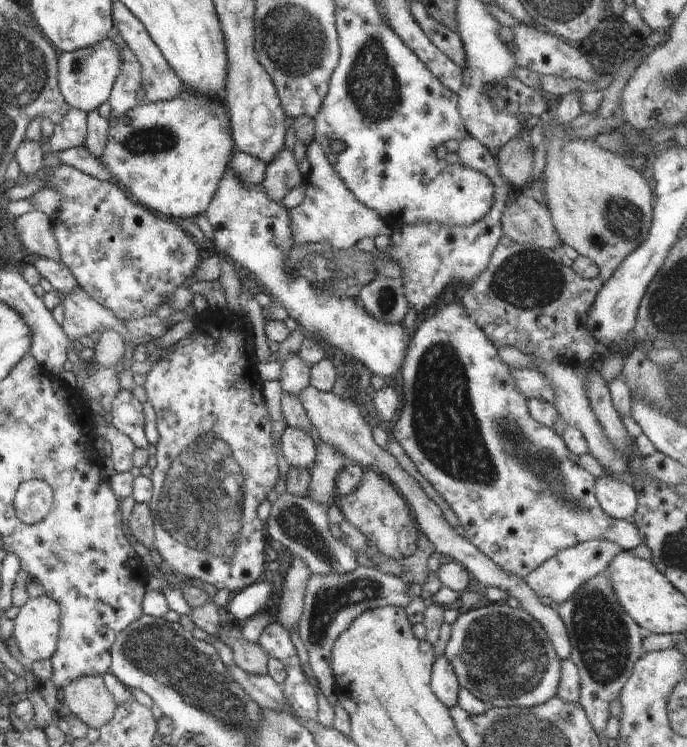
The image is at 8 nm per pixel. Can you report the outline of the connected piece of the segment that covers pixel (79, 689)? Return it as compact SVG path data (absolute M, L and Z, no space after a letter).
M87 675L59 689L60 702L90 728L99 730L114 716L116 702L101 677Z

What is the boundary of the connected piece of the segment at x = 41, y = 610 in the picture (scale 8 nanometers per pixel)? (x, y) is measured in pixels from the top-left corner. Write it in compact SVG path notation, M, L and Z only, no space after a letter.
M48 596L30 598L14 619L14 636L23 659L51 660L60 631L60 608Z

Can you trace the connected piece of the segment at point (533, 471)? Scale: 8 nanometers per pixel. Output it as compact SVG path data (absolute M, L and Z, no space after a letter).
M456 298L443 306L434 305L417 321L410 348L406 352L406 358L402 365L402 390L404 397L401 398L402 406L400 418L398 418L392 432L394 440L404 449L406 456L414 462L418 472L434 487L436 492L448 503L464 528L465 538L478 548L482 554L488 556L498 567L510 574L516 574L518 578L526 579L526 576L538 568L542 562L558 554L560 550L573 548L576 544L582 544L588 540L606 540L618 544L620 548L630 551L642 544L642 532L638 532L636 524L630 524L626 520L616 520L607 516L597 503L595 496L596 479L590 472L568 460L568 448L564 445L561 437L552 429L538 424L530 412L528 412L527 399L516 390L516 382L512 378L510 368L500 360L496 347L492 340L484 334L484 329L478 328L470 314L466 314L464 304Z

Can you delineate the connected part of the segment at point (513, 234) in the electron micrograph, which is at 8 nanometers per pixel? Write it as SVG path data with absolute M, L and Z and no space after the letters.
M519 192L518 196L507 204L503 210L500 225L505 236L519 244L534 244L538 248L548 250L559 249L561 246L560 238L553 226L552 216L544 204L540 204L530 196L530 193Z

